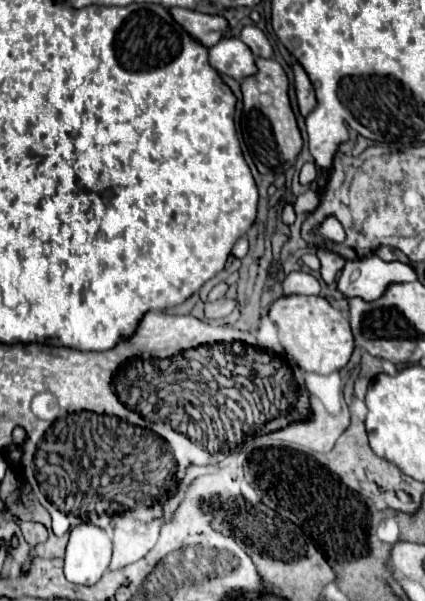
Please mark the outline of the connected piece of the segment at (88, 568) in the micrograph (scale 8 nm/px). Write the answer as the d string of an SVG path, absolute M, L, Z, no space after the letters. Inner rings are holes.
M92 522L70 528L64 556L64 574L74 584L96 584L108 570L112 556L112 540L108 532Z

